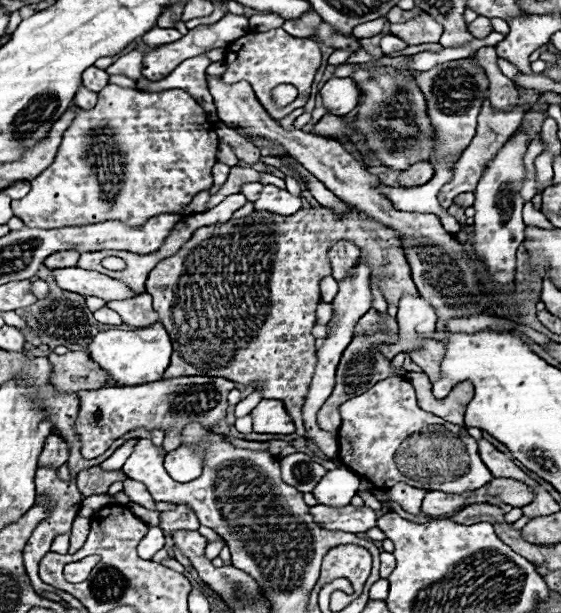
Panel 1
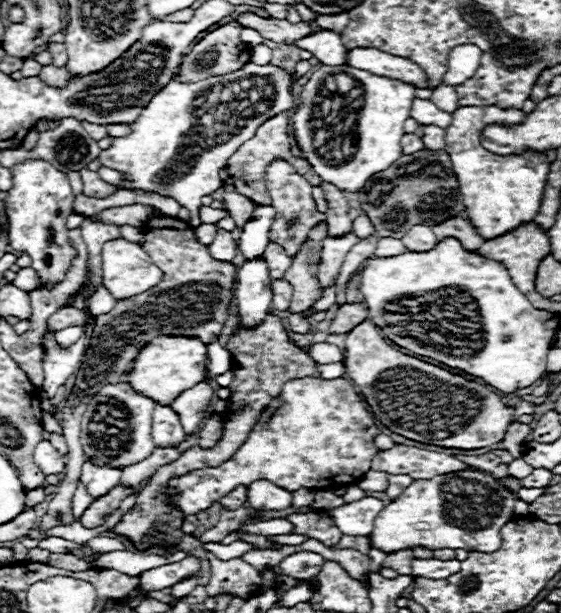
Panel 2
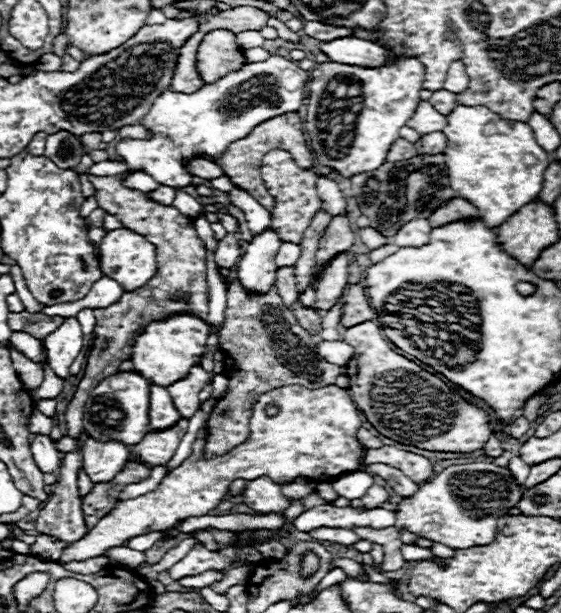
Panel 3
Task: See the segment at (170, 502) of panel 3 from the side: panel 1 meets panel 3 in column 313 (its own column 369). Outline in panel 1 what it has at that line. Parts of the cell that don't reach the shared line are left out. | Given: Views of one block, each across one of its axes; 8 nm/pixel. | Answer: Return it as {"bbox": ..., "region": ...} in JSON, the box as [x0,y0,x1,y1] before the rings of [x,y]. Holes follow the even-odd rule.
{"bbox":[338,376,494,492],"region":[[[390,376],[380,382],[376,382],[370,390],[366,390],[360,396],[354,396],[340,404],[340,416],[342,426],[338,432],[340,438],[340,452],[338,458],[360,476],[368,478],[376,488],[392,488],[398,482],[406,482],[416,488],[434,490],[442,488],[442,492],[466,492],[466,490],[478,490],[486,486],[494,476],[484,466],[478,454],[478,442],[472,438],[466,428],[450,424],[430,412],[424,412],[416,404],[416,392],[410,382],[406,382],[400,376]]]}

